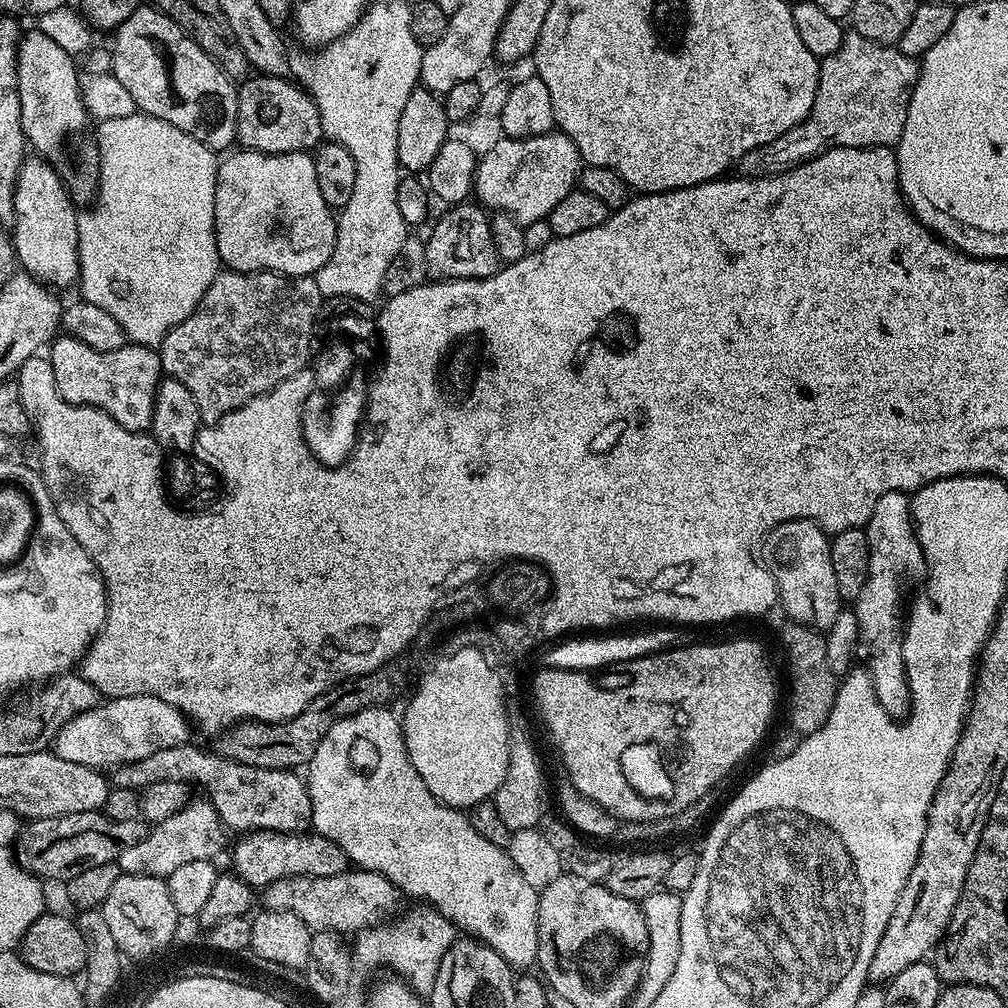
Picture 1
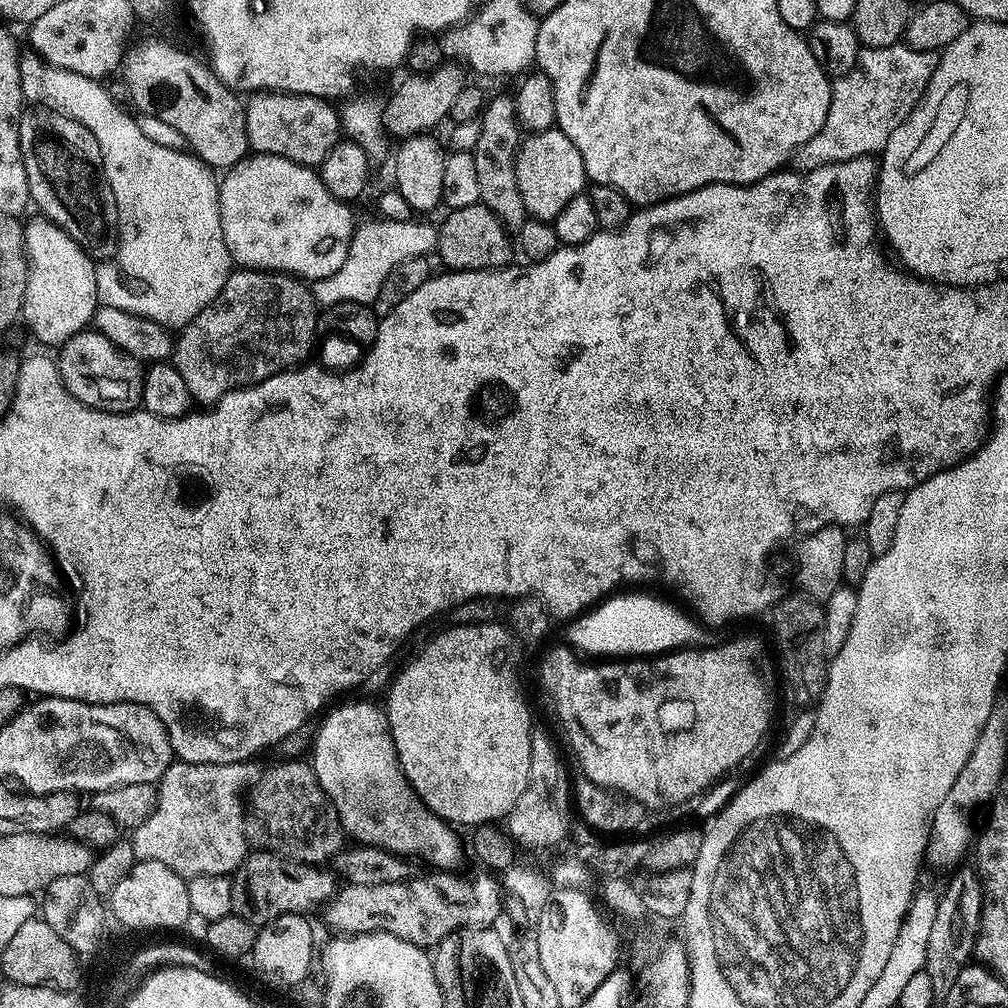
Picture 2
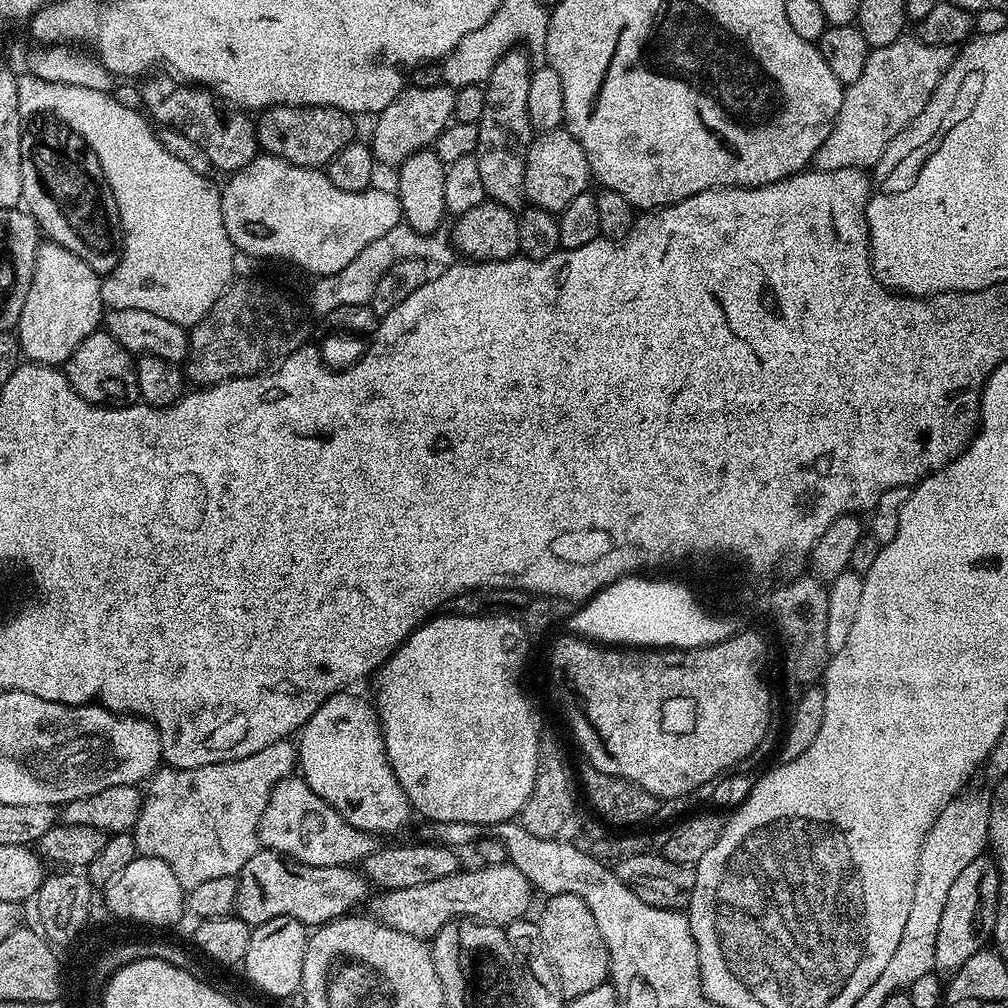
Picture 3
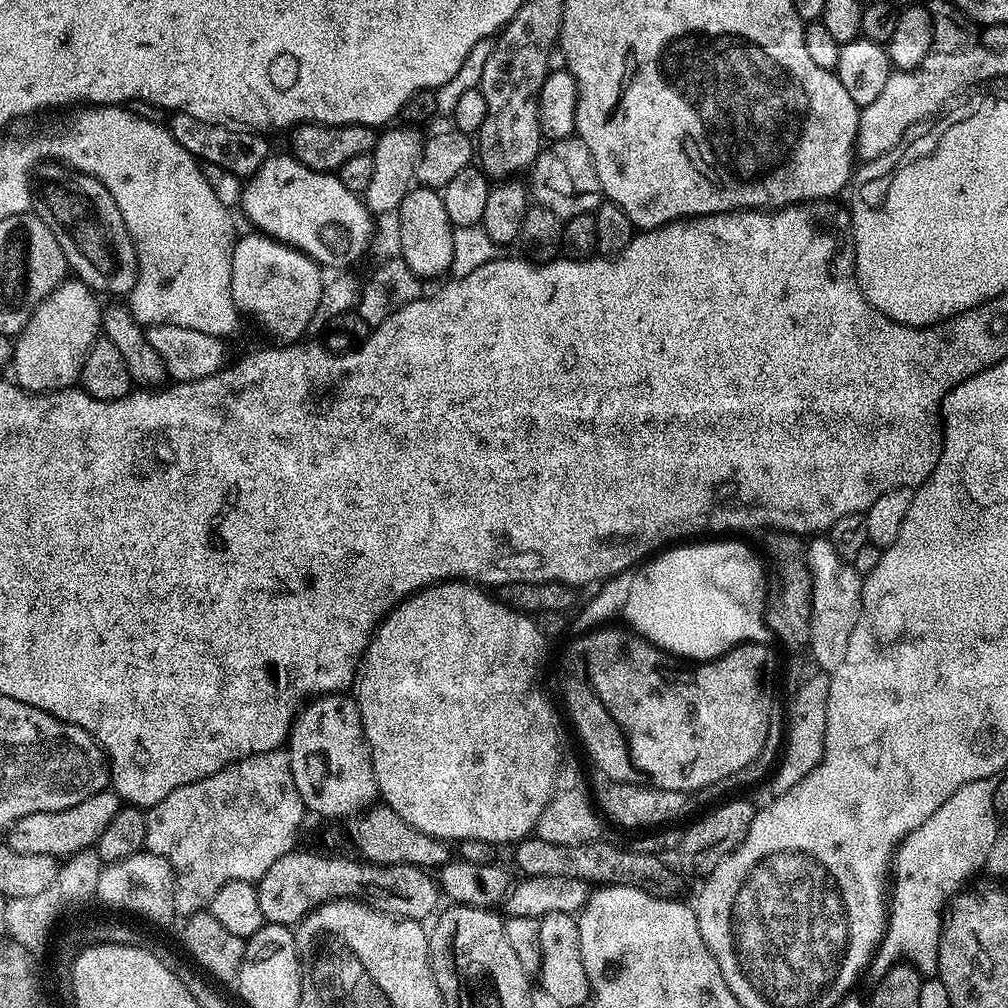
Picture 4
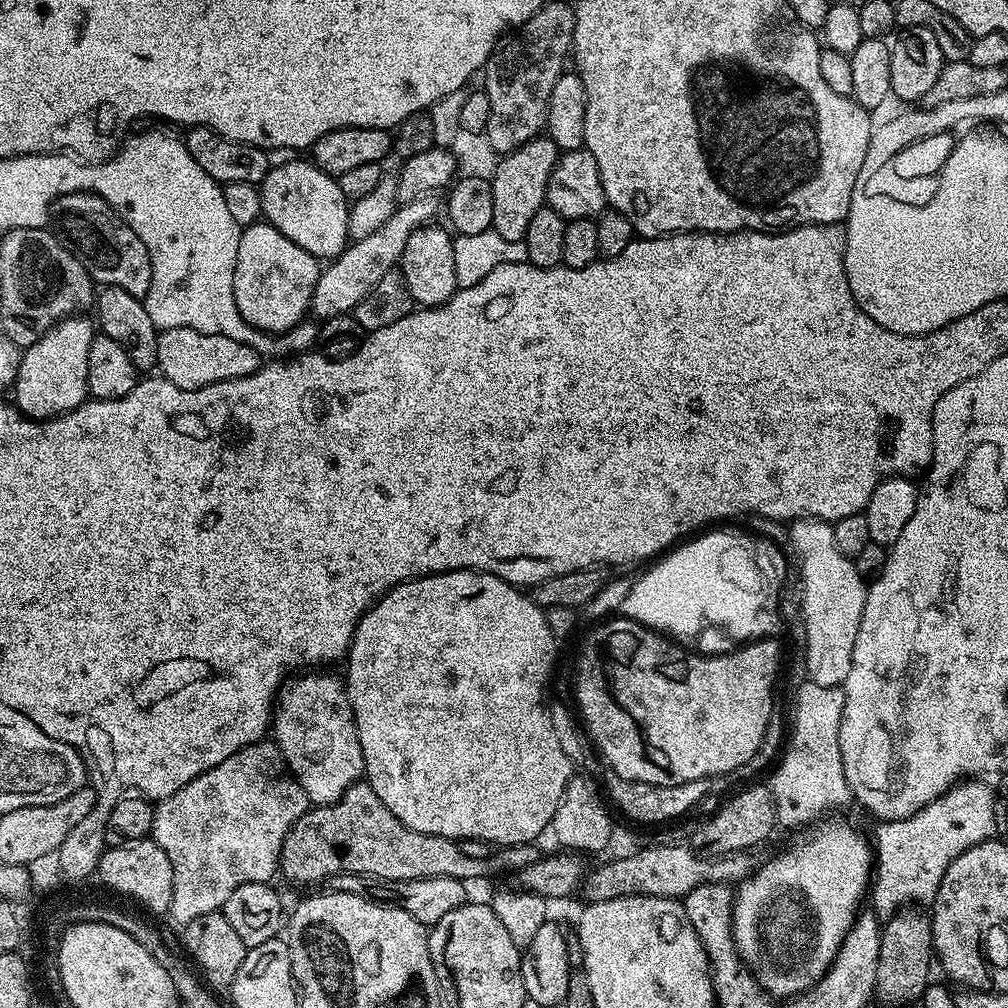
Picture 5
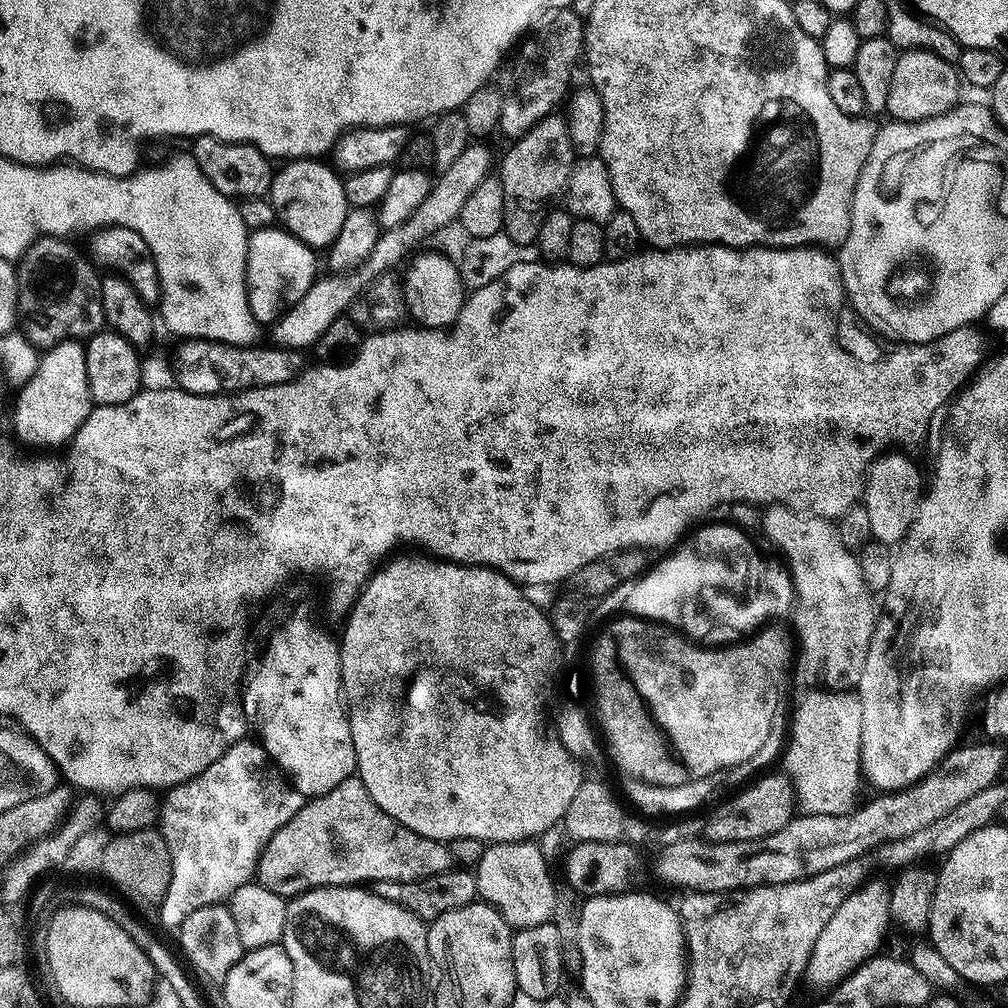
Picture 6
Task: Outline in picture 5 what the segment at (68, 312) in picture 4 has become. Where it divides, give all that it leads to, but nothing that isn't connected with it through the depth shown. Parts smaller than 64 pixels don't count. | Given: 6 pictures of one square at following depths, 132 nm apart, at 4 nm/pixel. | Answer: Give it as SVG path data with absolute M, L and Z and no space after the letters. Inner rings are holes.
M77 314L59 320L34 342L34 346L23 349L14 385L14 403L30 419L49 420L52 416L63 416L89 399L86 362L90 358L94 324L91 319L84 318Z

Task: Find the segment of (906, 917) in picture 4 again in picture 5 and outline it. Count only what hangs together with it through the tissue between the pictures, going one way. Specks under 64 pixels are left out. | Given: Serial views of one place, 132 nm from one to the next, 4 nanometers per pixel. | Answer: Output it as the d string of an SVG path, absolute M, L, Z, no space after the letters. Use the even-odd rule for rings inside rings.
M968 778L963 782L957 782L913 816L908 816L904 820L889 820L879 825L876 840L874 836L874 883L870 888L870 900L872 896L873 904L871 907L877 917L892 916L913 902L920 902L916 900L925 900L925 902L935 900L950 862L954 862L958 854L970 850L970 846L978 846L997 835L996 800L998 801L998 796L993 785L991 788L982 781L983 779L980 778Z

